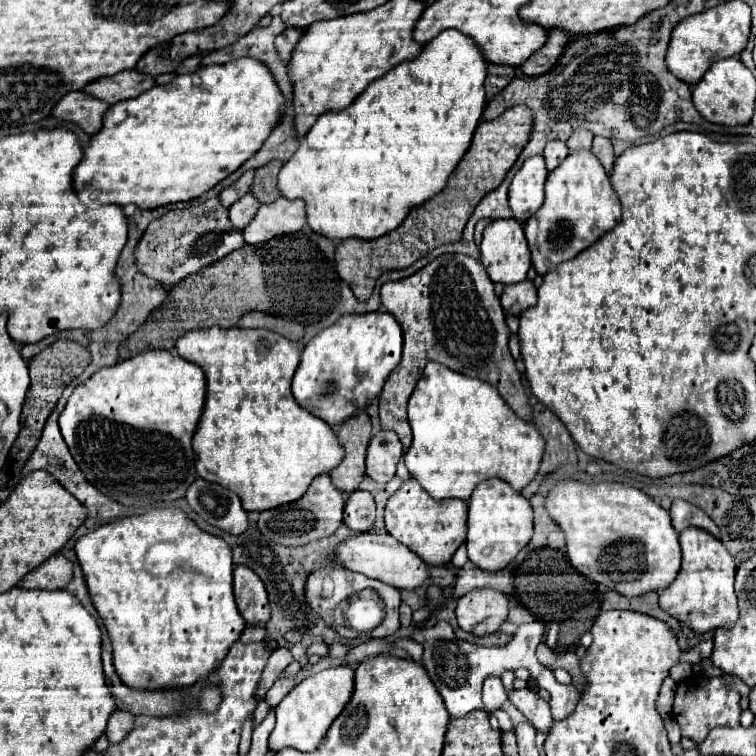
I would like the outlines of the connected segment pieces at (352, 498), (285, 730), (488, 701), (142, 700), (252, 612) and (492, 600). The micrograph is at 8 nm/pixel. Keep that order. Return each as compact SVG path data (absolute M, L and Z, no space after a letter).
M368 490L350 492L344 506L344 524L352 530L366 532L374 522L374 496Z
M336 666L316 672L302 680L276 708L276 726L270 734L270 750L278 752L282 748L298 748L304 752L316 750L320 740L326 736L330 724L336 720L340 710L350 700L354 692L354 668Z
M490 676L484 680L484 704L490 710L496 710L502 706L502 702L506 700L506 692L502 688L502 680L500 676Z
M102 652L102 662L104 662L104 676L118 710L128 710L132 714L150 714L150 716L164 716L170 714L170 710L178 710L180 696L176 692L130 688L122 684L122 680L118 678L112 664L112 654Z
M248 566L234 568L234 598L246 624L266 624L270 618L264 582Z
M476 588L458 598L456 618L466 632L484 636L496 632L508 616L508 596L492 588Z

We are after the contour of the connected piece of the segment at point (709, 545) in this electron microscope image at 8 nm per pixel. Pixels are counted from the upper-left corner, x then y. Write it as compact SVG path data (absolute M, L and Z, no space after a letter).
M696 526L682 530L680 546L682 566L676 580L660 592L660 606L696 632L716 630L718 626L730 628L738 618L738 604L734 594L734 558L718 538Z

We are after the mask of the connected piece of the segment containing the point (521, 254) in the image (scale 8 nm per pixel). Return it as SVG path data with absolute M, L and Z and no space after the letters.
M516 218L490 222L484 230L480 252L482 252L480 260L494 282L516 284L516 282L526 280L526 274L528 274L528 268L532 266L532 262L530 262L530 250L528 250L528 242L524 236L524 228Z

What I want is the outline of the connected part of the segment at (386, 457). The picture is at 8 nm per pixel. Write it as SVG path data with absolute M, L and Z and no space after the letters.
M380 430L372 436L366 452L366 474L376 482L388 482L396 474L396 464L402 456L402 444L390 430Z

